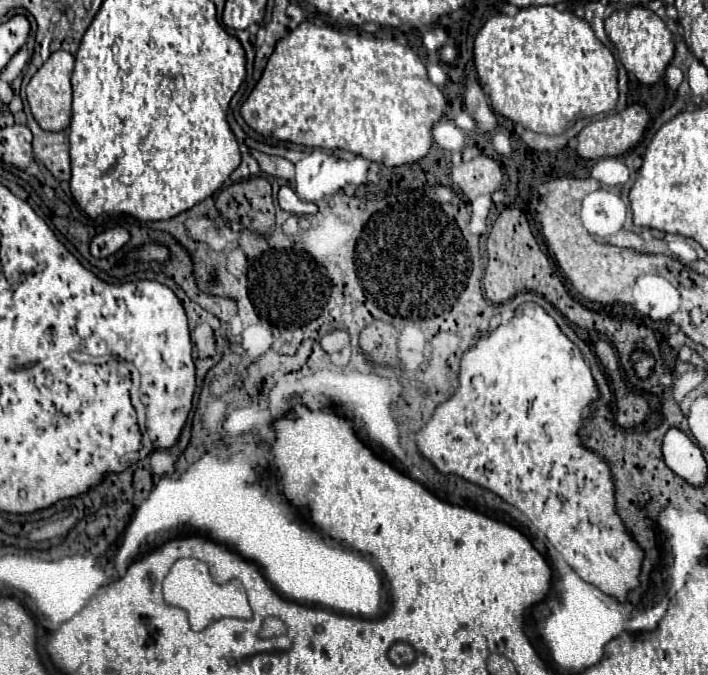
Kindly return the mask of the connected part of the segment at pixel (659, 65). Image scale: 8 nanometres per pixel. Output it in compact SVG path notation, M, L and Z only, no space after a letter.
M643 6L615 10L605 20L605 32L615 44L621 64L633 72L641 84L655 84L665 74L665 68L673 58L673 38L665 22L655 12Z

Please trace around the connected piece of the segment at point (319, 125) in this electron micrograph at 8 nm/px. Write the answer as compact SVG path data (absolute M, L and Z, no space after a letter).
M301 22L277 40L261 80L241 106L243 120L259 134L311 148L343 148L385 166L403 166L421 160L431 144L433 126L441 120L445 96L427 78L421 58L391 36L379 40L373 34L352 29L340 31L327 24Z

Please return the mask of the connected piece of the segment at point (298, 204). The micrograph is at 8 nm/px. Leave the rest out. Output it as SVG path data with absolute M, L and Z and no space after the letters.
M281 186L281 190L279 190L279 206L285 212L291 212L291 214L297 214L297 216L307 216L307 214L315 214L317 212L317 206L313 202L301 200L293 192L293 188L289 188L289 186Z

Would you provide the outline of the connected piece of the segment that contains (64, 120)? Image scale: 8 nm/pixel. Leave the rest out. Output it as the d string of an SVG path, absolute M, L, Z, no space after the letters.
M53 52L49 60L35 72L31 82L27 84L27 102L33 118L39 122L43 130L59 132L65 130L71 122L71 72L75 58L69 52Z

